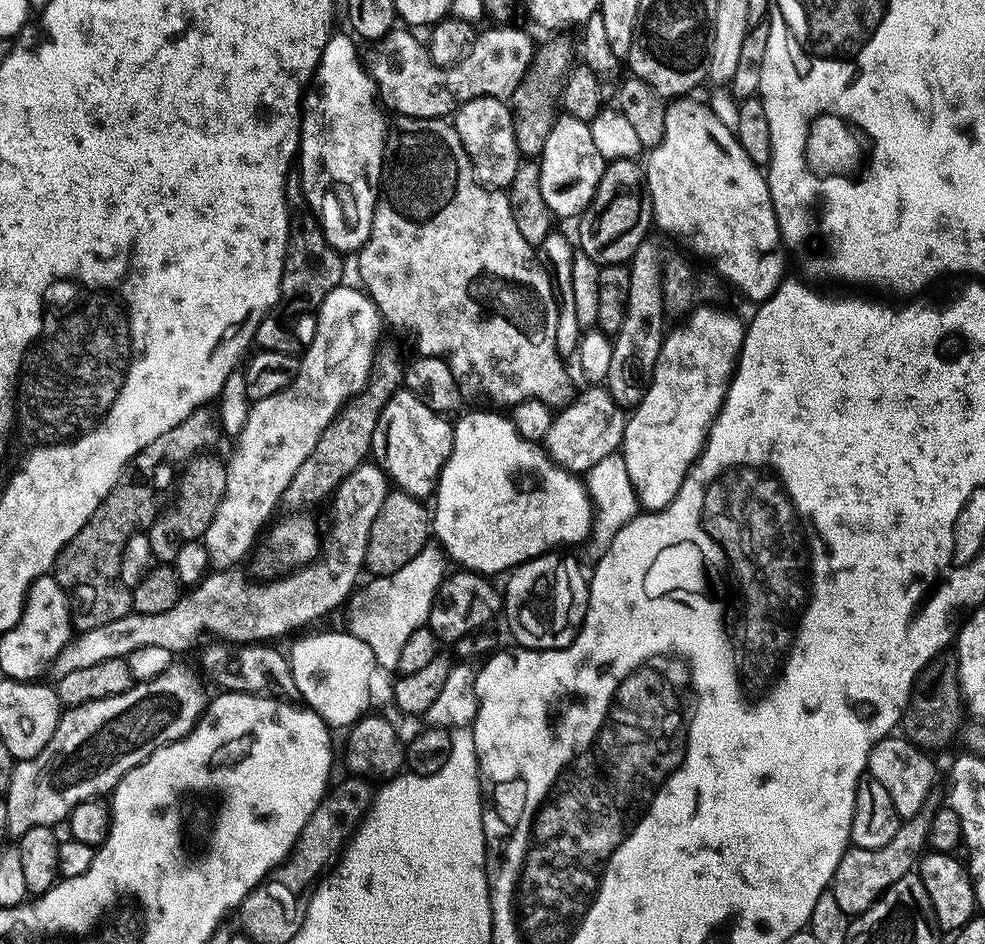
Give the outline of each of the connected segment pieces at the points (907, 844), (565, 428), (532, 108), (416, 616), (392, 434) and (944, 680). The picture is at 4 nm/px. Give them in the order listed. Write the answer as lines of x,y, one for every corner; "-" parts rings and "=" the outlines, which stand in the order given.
932,791
918,814
912,815
908,821
901,821
897,833
886,846
879,847
878,850
866,850
864,847
851,845
844,852
842,861
835,870
830,891
846,914
849,916
862,914
890,885
915,869
917,862
927,849
930,824
941,802
941,795
939,798
939,793
=
588,386
552,417
550,430
546,430
542,447
559,468
573,474
586,474
602,458
613,455
624,443
625,409
614,402
607,387
=
560,36
557,40
548,40
535,49
535,56
526,70
520,85
515,88
510,97
512,121
516,146
521,157
538,158
546,146
546,138
554,126
558,109
562,104
564,79
569,78
570,69
573,67
572,44
566,37
=
429,538
426,546
410,558
401,570
390,576
371,577
366,586
361,585
349,597
344,608
350,624
348,631
370,646
381,669
394,670
408,638
427,625
434,598
448,574
448,567
450,562
444,547
439,540
=
411,390
395,392
389,399
388,404
382,410
378,418
378,426
372,435
373,445
384,455
382,467
391,483
397,489
417,498
428,498
436,491
436,484
440,480
440,471
446,466
446,462
452,453
452,429
448,424
447,415
430,410
424,401
=
952,654
938,655
916,675
912,683
912,696
908,700
908,707
904,709
903,735
925,750
944,748
959,730
963,716
966,716
966,705
960,690
957,657

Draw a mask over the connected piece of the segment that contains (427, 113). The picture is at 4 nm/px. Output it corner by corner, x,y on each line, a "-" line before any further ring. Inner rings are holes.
397,26
386,33
381,40
373,40
363,49
364,69
370,74
378,89
378,99
389,113
396,116
413,116
414,118
440,118
440,108
444,108
444,86
428,86
428,84
444,84
449,69
438,66
430,58
425,41
416,40
417,33
404,26
-
434,92
434,96
432,96
-
434,98
434,110
432,110
-
438,110
438,116
436,114

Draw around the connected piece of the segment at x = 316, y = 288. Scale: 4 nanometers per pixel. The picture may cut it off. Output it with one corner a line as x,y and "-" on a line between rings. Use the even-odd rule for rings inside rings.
305,214
291,221
288,229
288,253
284,259
284,273
280,283
280,298
292,312
308,312
319,309
320,304
330,294
330,290
341,287
344,264
341,253
336,252
326,242
324,232
315,216

